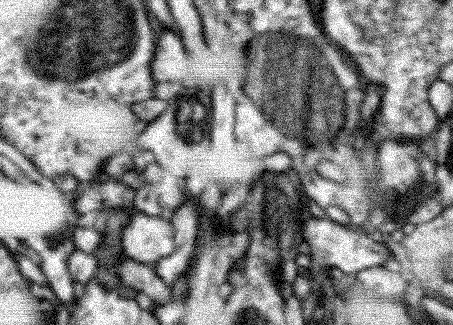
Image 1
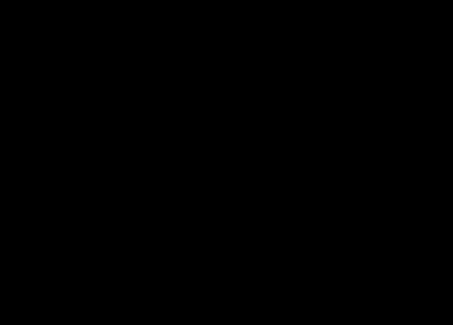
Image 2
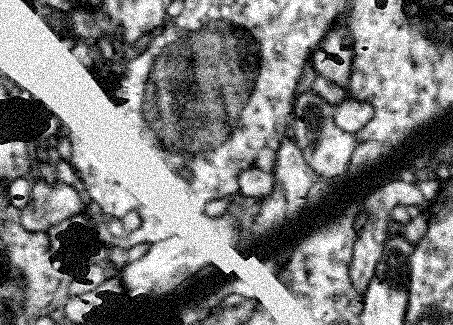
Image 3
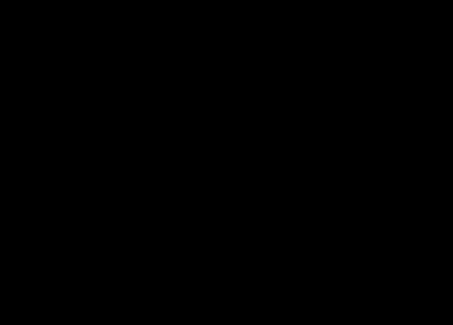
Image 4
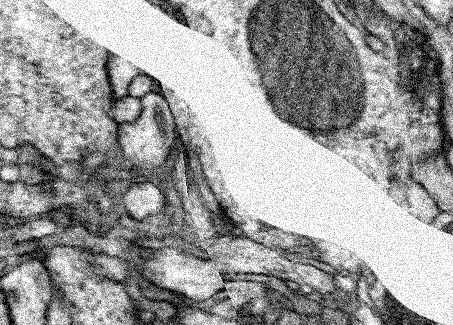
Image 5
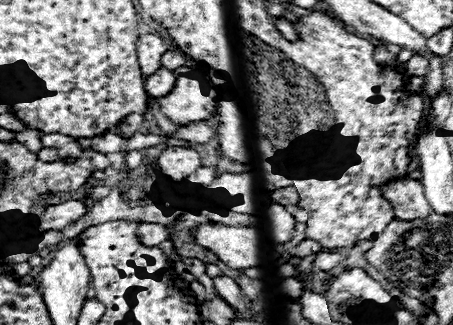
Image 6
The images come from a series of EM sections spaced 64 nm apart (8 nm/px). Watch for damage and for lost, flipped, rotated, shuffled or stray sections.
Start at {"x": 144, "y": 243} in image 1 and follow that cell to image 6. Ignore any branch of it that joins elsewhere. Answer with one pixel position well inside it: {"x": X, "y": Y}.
{"x": 236, "y": 248}

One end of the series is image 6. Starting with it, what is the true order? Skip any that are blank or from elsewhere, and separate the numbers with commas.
6, 5, 3, 1

